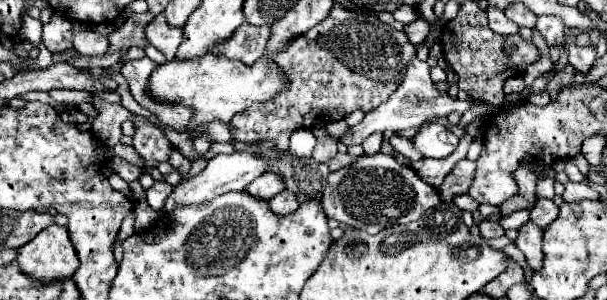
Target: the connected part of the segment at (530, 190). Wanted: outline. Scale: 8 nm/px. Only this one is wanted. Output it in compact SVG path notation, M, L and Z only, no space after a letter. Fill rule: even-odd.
M519 166L519 170L515 172L515 180L519 184L519 194L513 196L511 200L507 200L505 204L501 204L501 214L509 216L511 212L517 210L525 210L525 208L533 208L535 200L537 200L537 174L531 166Z

